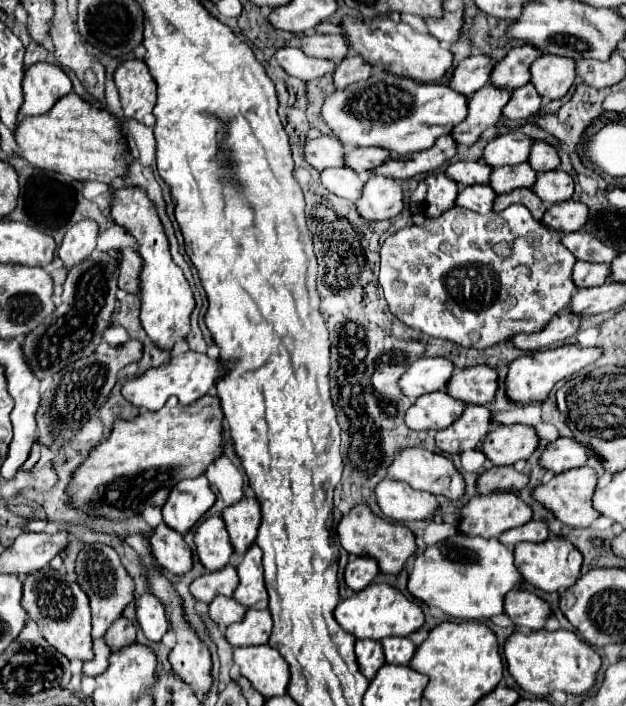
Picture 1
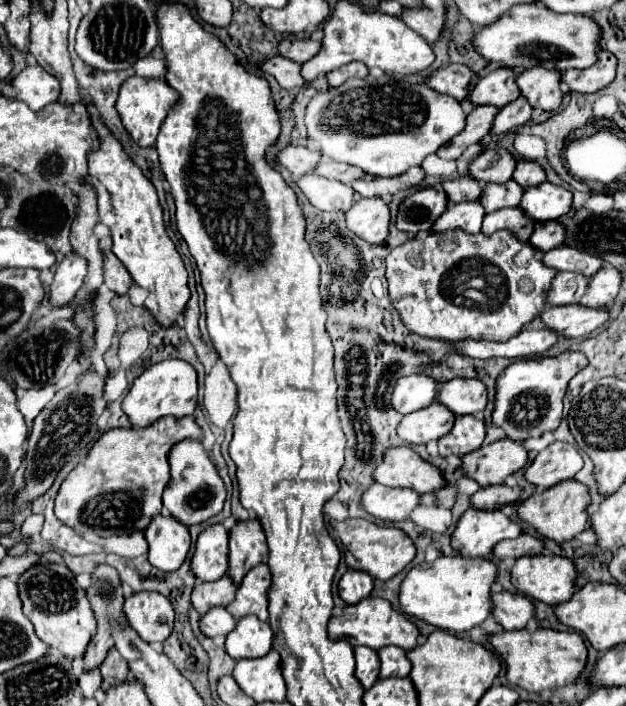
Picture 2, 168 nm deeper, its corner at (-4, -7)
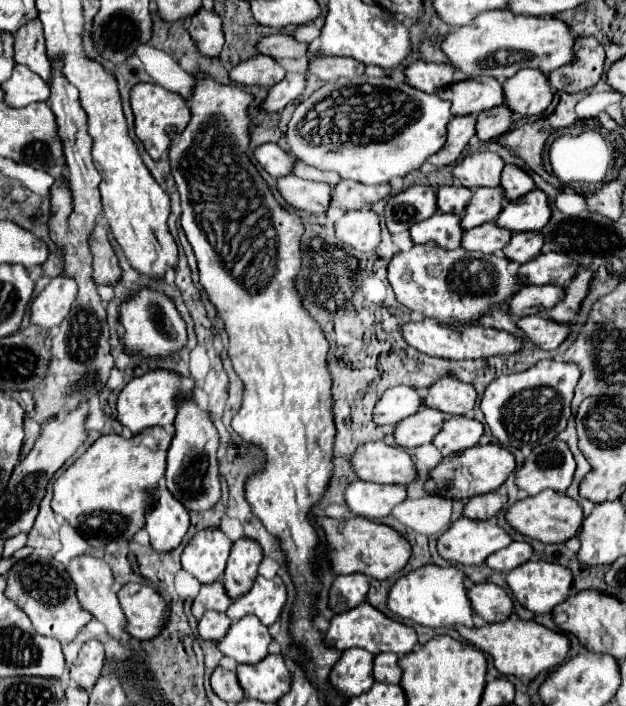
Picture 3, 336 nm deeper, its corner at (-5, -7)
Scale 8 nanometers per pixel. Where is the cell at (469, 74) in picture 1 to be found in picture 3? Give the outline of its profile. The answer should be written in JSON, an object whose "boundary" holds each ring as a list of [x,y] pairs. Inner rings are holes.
{"boundary":[[[415,62],[405,70],[407,84],[423,92],[439,92],[441,88],[451,86],[455,82],[455,68],[451,64],[431,64],[431,62]]]}

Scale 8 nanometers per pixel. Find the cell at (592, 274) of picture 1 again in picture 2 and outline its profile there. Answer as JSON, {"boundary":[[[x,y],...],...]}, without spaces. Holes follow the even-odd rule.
{"boundary":[[[558,272],[548,290],[546,304],[550,304],[550,306],[578,304],[582,292],[586,292],[586,280],[588,278],[574,276],[572,272]]]}

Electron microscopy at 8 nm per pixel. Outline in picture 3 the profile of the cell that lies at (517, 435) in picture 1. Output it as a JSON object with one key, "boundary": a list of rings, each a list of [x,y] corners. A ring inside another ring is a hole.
{"boundary":[[[487,444],[487,446],[473,446],[459,454],[451,454],[447,458],[443,458],[431,470],[431,478],[437,482],[437,494],[441,494],[445,498],[469,500],[471,496],[497,490],[515,468],[517,468],[515,456],[507,448],[503,448],[499,444]]]}

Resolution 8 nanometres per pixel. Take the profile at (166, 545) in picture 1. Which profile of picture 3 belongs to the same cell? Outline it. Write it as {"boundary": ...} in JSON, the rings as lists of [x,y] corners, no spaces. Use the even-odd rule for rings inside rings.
{"boundary":[[[161,484],[155,492],[157,500],[147,510],[145,530],[151,536],[151,546],[155,552],[165,554],[175,550],[189,530],[189,512],[171,496],[171,492]]]}

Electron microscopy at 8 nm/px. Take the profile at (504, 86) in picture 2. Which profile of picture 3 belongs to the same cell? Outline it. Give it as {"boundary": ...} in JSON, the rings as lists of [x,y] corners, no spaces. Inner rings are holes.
{"boundary":[[[477,76],[451,84],[443,90],[443,98],[451,102],[453,116],[479,114],[503,104],[503,88],[501,82],[491,76]]]}

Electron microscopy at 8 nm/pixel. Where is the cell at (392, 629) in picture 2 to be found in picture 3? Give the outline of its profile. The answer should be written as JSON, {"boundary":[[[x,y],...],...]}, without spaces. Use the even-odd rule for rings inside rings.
{"boundary":[[[361,602],[359,606],[351,608],[347,612],[335,614],[331,618],[331,626],[325,632],[325,644],[331,648],[339,648],[339,650],[349,650],[349,648],[357,646],[357,648],[369,650],[371,654],[395,652],[395,654],[403,656],[403,654],[409,654],[413,650],[413,646],[417,644],[417,632],[407,624],[387,618],[381,610],[377,610],[369,602]]]}

